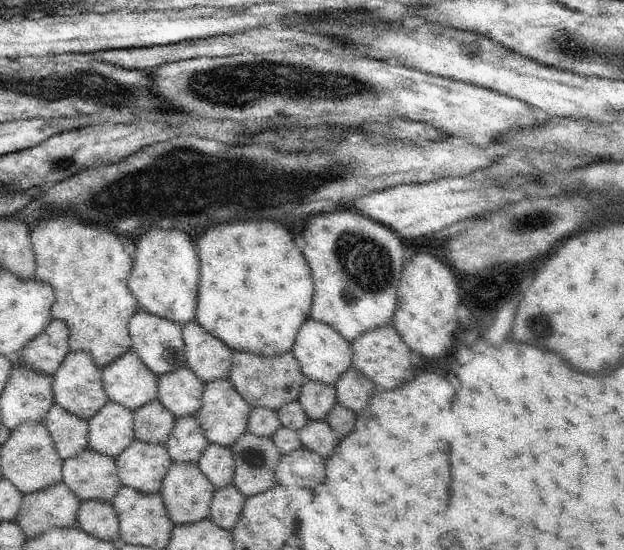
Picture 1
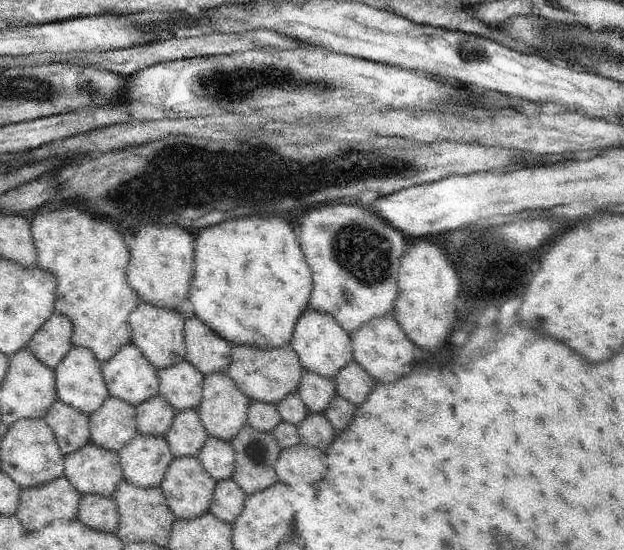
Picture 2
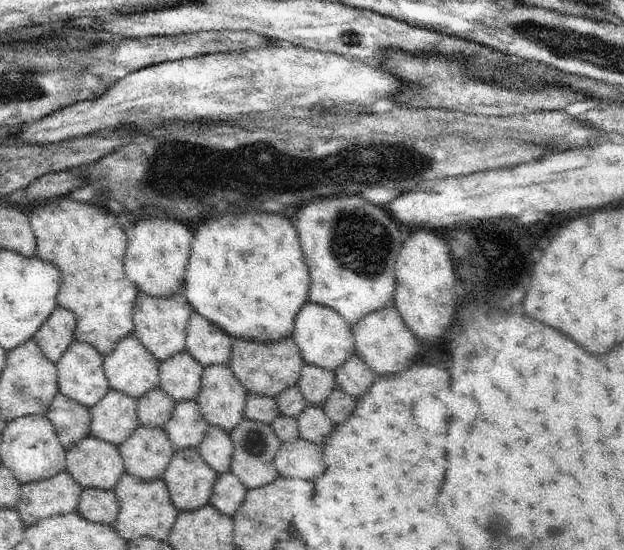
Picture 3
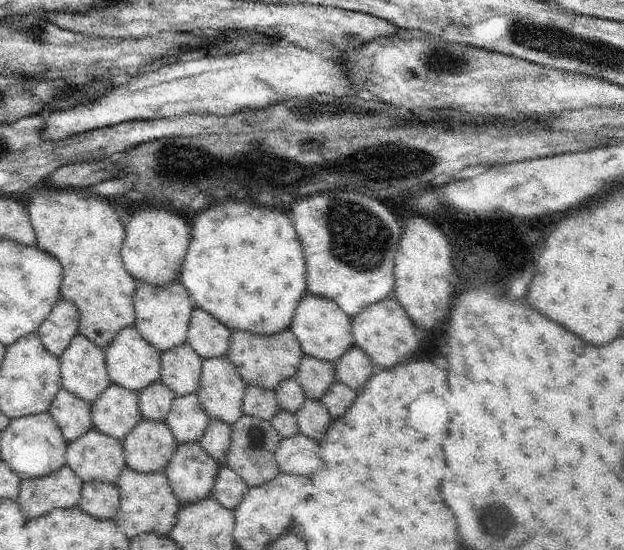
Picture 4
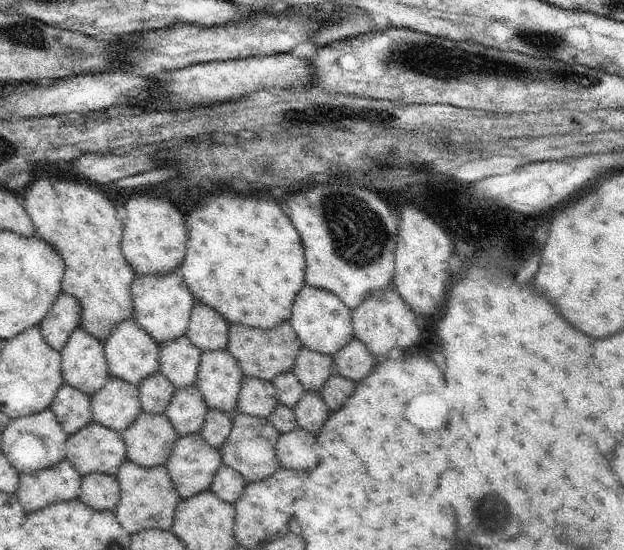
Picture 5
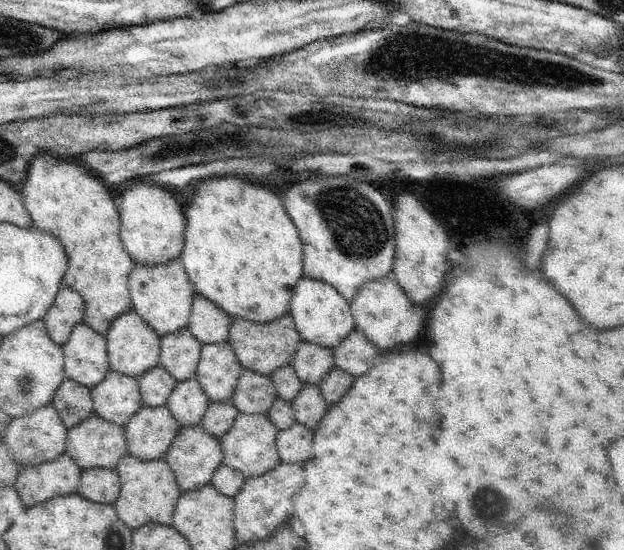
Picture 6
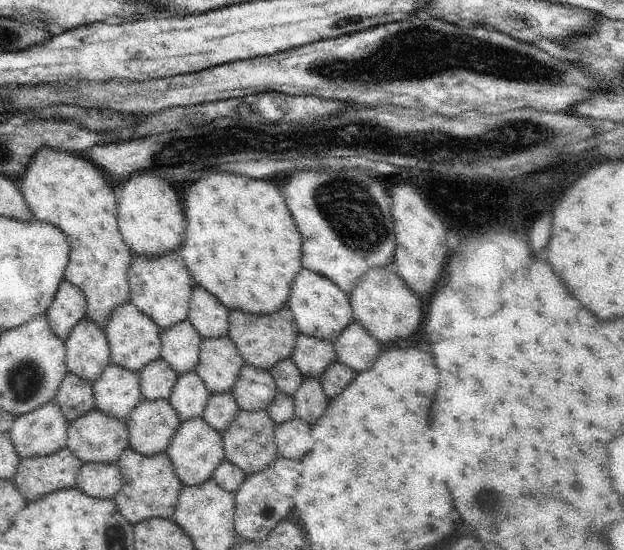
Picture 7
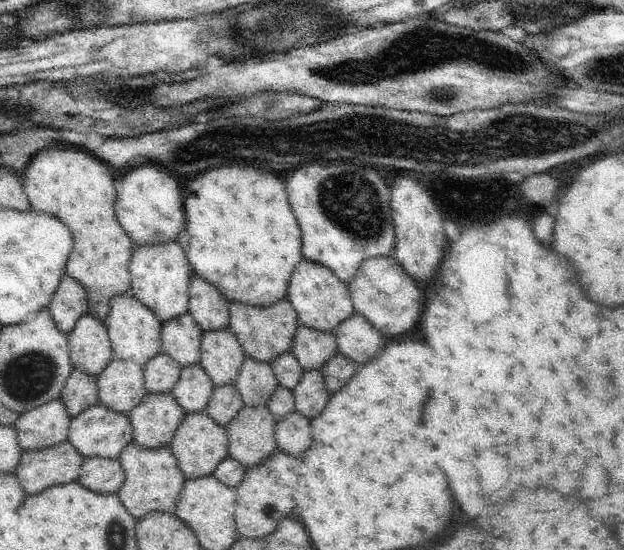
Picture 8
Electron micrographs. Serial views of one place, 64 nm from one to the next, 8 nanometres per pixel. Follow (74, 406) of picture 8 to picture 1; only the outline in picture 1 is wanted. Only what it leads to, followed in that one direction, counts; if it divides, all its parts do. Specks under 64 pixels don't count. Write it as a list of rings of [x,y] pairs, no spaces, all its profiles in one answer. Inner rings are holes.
[[[57,403],[50,408],[43,424],[52,436],[56,451],[63,462],[89,447],[89,422],[63,410]]]

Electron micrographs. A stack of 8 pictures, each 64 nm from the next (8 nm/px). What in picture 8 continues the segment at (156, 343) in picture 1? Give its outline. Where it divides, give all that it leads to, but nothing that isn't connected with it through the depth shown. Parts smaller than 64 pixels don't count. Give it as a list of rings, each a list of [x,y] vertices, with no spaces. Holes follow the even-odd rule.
[[[176,241],[134,247],[129,264],[130,292],[159,316],[162,324],[189,310],[189,284],[193,266]]]

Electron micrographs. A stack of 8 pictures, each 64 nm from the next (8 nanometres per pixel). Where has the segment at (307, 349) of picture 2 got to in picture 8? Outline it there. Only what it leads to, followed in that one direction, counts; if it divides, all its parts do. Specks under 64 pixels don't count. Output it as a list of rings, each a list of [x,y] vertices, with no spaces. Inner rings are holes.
[[[302,259],[292,273],[287,290],[287,297],[292,302],[299,316],[299,324],[314,327],[321,331],[334,331],[355,312],[349,288],[333,270],[327,269],[322,263]]]

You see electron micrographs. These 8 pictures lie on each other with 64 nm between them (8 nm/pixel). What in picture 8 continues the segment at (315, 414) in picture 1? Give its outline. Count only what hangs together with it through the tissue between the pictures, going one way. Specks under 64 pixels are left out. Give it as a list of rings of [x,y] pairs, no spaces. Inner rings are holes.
[[[299,324],[293,338],[292,351],[307,371],[322,368],[339,350],[334,331],[321,331]]]

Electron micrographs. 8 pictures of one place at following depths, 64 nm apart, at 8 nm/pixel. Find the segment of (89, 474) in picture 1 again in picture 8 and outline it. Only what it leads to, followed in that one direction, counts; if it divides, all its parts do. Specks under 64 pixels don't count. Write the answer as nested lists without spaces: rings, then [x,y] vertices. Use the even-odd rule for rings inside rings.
[[[96,403],[72,418],[67,439],[85,458],[118,459],[126,445],[133,441],[133,428],[129,413],[118,412],[102,403]]]

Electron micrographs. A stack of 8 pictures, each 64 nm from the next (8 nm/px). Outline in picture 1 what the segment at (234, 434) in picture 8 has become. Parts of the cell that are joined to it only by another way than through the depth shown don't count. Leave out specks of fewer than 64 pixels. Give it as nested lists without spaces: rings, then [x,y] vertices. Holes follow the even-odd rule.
[[[247,431],[231,447],[231,452],[235,459],[233,486],[236,486],[244,494],[244,497],[248,498],[268,492],[278,484],[275,473],[282,455],[272,437],[258,437]]]

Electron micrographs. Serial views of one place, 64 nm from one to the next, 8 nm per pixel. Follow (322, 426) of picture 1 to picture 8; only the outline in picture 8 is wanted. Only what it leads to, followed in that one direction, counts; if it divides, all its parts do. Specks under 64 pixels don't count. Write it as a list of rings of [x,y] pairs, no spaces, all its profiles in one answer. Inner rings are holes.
[[[321,368],[305,370],[293,393],[295,410],[312,422],[312,418],[324,410],[330,398]]]

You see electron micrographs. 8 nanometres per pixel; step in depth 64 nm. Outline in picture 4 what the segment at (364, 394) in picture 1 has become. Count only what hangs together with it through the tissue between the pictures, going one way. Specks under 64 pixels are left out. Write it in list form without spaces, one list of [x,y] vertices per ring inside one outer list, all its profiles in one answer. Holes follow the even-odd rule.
[[[354,344],[335,362],[336,381],[362,392],[368,378],[374,376],[374,368],[376,365],[366,351]]]

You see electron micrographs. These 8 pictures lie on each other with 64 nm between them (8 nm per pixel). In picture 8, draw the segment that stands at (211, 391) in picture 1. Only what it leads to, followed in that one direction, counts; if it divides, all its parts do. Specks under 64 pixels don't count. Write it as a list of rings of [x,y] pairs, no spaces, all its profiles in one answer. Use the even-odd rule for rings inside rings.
[[[229,326],[203,332],[199,363],[214,386],[234,383],[246,356],[242,343]]]

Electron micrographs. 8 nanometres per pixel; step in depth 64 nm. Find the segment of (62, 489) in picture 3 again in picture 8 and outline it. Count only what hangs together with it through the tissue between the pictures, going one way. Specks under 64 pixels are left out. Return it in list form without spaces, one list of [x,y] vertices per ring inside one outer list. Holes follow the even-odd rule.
[[[66,439],[50,448],[22,452],[14,474],[26,494],[38,494],[48,486],[76,481],[84,459]]]

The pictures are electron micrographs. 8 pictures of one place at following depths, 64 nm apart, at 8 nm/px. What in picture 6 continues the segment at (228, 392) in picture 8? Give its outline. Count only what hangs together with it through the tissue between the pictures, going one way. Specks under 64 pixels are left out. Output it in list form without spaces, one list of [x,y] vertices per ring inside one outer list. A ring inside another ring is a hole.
[[[231,400],[226,402],[209,402],[201,426],[216,440],[222,440],[233,426],[239,411]]]

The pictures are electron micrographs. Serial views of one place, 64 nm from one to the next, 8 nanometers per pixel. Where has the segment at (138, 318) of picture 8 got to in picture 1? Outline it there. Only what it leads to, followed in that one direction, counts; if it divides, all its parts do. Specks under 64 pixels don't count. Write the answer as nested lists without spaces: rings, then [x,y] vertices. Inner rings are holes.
[[[133,349],[102,368],[102,373],[109,401],[136,412],[157,400],[159,376],[142,362]]]

